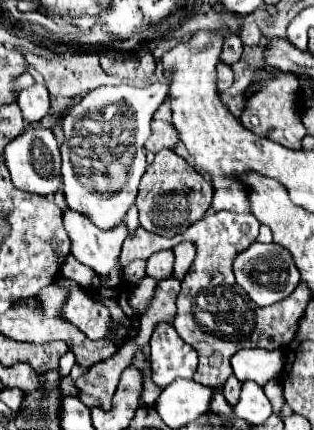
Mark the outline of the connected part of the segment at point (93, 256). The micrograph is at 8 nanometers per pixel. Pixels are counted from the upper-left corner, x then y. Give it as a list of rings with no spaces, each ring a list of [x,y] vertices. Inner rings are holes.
[[[66,208],[64,210],[64,228],[66,232],[70,234],[70,242],[72,242],[72,254],[86,266],[90,266],[92,270],[96,270],[98,274],[102,274],[102,282],[104,286],[116,286],[120,284],[124,278],[122,278],[122,270],[118,268],[118,254],[120,254],[120,246],[128,234],[128,228],[126,228],[126,222],[120,222],[118,226],[110,228],[110,230],[102,230],[98,228],[88,216],[72,210],[72,208]]]

